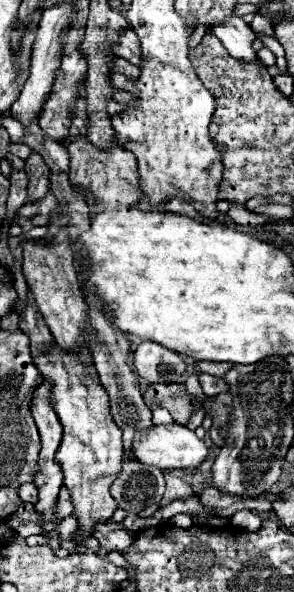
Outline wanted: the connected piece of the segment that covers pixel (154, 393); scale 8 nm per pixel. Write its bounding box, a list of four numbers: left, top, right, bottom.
[144,383,200,425]

